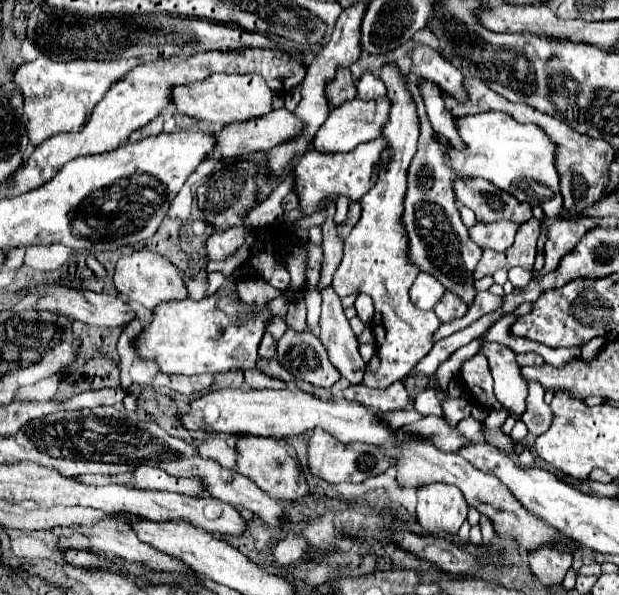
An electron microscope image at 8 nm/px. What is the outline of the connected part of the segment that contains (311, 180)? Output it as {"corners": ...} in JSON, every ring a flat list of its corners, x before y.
{"corners":[[378,138,372,142,366,142,362,146,356,146,352,152,336,152,336,154,324,154,318,150,308,150,294,166,294,178,300,198,300,208,304,214,312,214,316,210,316,204,330,196,344,194,350,200,360,200,378,180,380,168,382,168,382,152,388,148,386,138]]}

